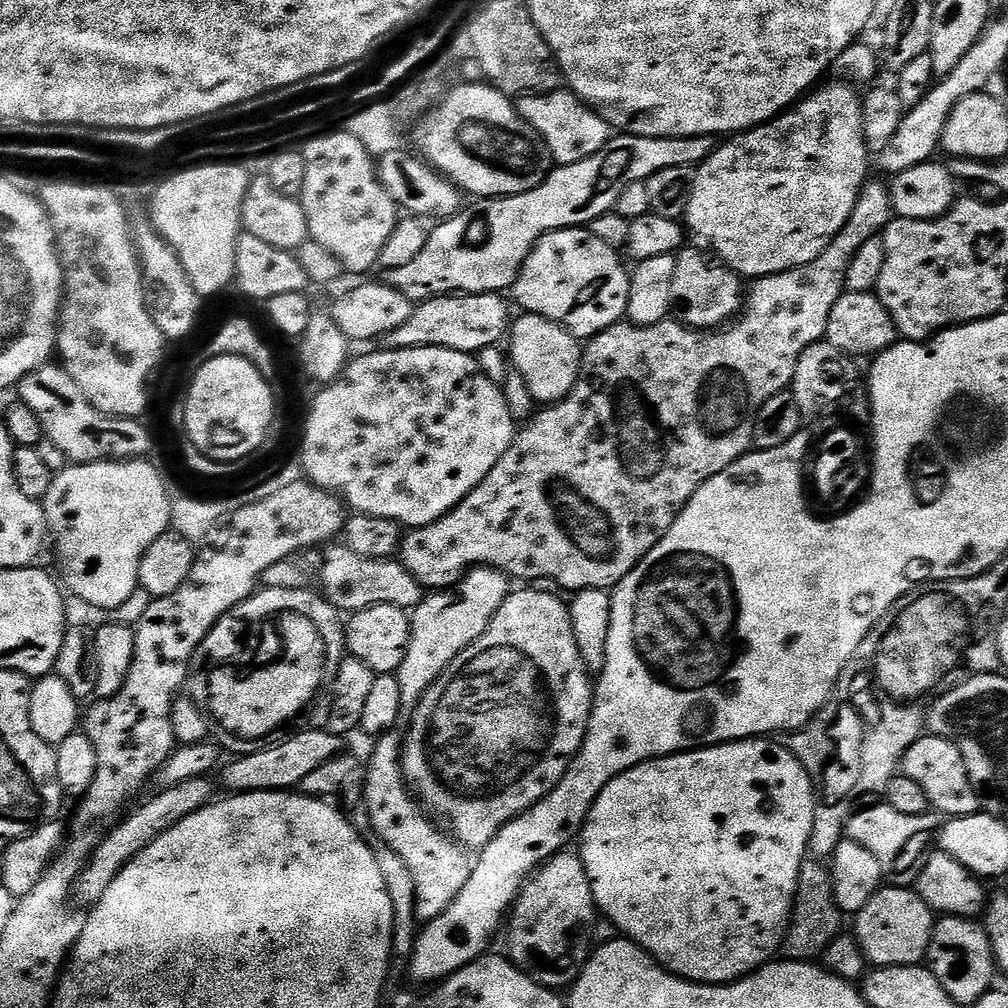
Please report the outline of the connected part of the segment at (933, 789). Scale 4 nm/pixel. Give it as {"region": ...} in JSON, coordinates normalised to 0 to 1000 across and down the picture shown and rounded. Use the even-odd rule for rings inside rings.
{"region":[[[924,728],[914,729],[897,749],[895,766],[896,769],[907,772],[907,776],[911,776],[915,784],[919,784],[922,799],[938,811],[965,810],[967,806],[973,805],[974,799],[960,771],[958,756],[950,740],[946,740],[946,736],[938,732]]]}

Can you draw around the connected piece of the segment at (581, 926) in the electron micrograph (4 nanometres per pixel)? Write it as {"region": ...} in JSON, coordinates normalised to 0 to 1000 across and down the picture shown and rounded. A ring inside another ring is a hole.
{"region":[[[570,844],[553,845],[547,853],[537,857],[516,882],[502,917],[503,947],[513,960],[540,979],[563,981],[571,975],[575,961],[585,947],[583,920],[590,913],[593,913],[593,902],[579,856]]]}

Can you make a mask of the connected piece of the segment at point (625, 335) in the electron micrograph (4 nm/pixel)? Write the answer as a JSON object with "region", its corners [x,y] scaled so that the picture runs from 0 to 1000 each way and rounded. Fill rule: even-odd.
{"region":[[[868,177],[862,178],[853,188],[853,195],[839,224],[827,235],[823,244],[819,244],[819,248],[815,248],[815,252],[812,252],[812,256],[808,256],[808,260],[800,264],[785,266],[767,274],[753,275],[747,281],[750,283],[747,284],[746,291],[743,294],[741,291],[740,305],[736,313],[725,323],[717,327],[691,327],[683,324],[682,321],[676,321],[670,315],[664,315],[649,323],[633,323],[626,319],[607,321],[600,329],[594,329],[592,333],[586,334],[578,346],[575,373],[571,376],[567,389],[555,400],[537,404],[528,416],[513,428],[506,446],[498,450],[490,466],[482,470],[479,478],[454,503],[449,504],[429,520],[408,525],[397,537],[395,549],[397,559],[403,562],[403,565],[407,565],[407,569],[411,569],[411,573],[415,573],[415,577],[422,585],[451,583],[460,574],[466,562],[493,563],[501,571],[505,573],[513,571],[519,577],[534,573],[549,574],[560,585],[563,583],[567,583],[566,585],[610,584],[611,580],[619,576],[621,569],[625,569],[625,565],[632,563],[637,554],[641,554],[641,550],[645,550],[645,546],[653,542],[655,535],[663,529],[665,522],[669,522],[673,510],[683,501],[685,494],[694,483],[704,474],[708,474],[708,470],[716,470],[716,466],[732,458],[735,452],[744,447],[747,443],[746,432],[752,407],[756,407],[756,403],[760,403],[760,399],[768,395],[768,391],[785,386],[794,352],[805,341],[814,340],[818,336],[823,319],[823,308],[827,308],[827,300],[831,300],[831,296],[839,289],[837,285],[839,268],[843,268],[843,260],[847,252],[851,252],[853,245],[858,240],[863,240],[863,236],[873,234],[886,217],[885,192],[882,184],[872,183]]]}

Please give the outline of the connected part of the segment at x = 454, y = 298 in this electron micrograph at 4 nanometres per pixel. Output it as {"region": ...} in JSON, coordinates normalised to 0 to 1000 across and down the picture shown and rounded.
{"region":[[[469,290],[467,292],[449,292],[447,294],[432,294],[429,298],[418,298],[412,303],[407,315],[395,327],[380,334],[381,345],[449,345],[455,349],[471,351],[479,345],[487,345],[497,340],[496,336],[506,329],[506,313],[504,317],[504,302],[499,293],[490,290]]]}

